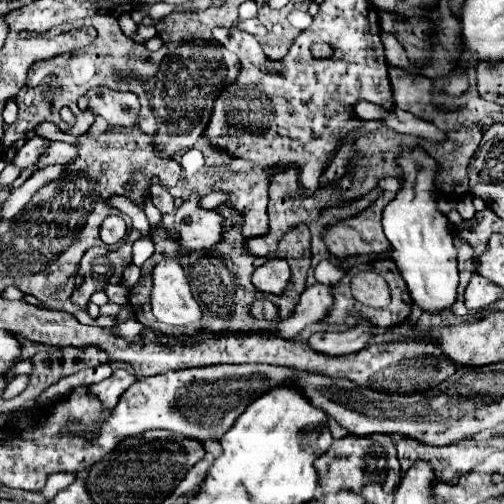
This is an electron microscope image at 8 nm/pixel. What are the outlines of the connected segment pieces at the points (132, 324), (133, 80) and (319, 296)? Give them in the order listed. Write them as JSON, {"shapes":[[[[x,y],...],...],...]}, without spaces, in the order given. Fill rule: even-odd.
{"shapes":[[[[129,318],[129,320],[125,320],[123,324],[117,324],[117,328],[113,326],[113,332],[119,334],[119,336],[123,336],[123,338],[129,340],[129,342],[137,342],[137,340],[141,340],[143,328],[145,328],[145,326],[143,326],[141,322]]],[[[95,14],[89,18],[78,20],[75,22],[66,22],[59,26],[53,27],[47,33],[50,36],[56,36],[63,32],[78,29],[83,26],[84,21],[88,21],[88,25],[93,26],[97,30],[97,40],[93,46],[71,52],[71,54],[59,54],[55,58],[47,58],[47,60],[39,60],[31,66],[29,74],[27,74],[27,84],[25,88],[19,90],[17,94],[17,106],[19,106],[19,116],[15,120],[15,124],[11,124],[1,140],[3,150],[7,150],[9,146],[13,146],[21,134],[25,136],[27,130],[33,130],[37,124],[41,122],[55,122],[61,124],[61,116],[59,110],[63,106],[69,106],[73,110],[73,114],[77,116],[77,122],[73,126],[67,126],[63,122],[63,130],[67,134],[73,136],[83,136],[89,132],[91,124],[95,122],[95,114],[91,110],[81,110],[77,106],[77,98],[87,94],[93,86],[107,86],[111,90],[119,90],[119,92],[133,92],[139,96],[141,100],[141,112],[139,112],[139,122],[137,126],[145,132],[145,134],[155,134],[159,130],[159,122],[153,114],[153,108],[149,106],[149,98],[147,98],[147,90],[145,84],[157,74],[163,58],[167,56],[167,46],[163,44],[157,52],[149,52],[143,44],[135,42],[133,38],[127,38],[119,24],[117,18],[111,14]],[[23,124],[23,130],[21,130]]],[[[313,284],[305,288],[305,292],[301,294],[301,300],[295,306],[293,316],[279,322],[272,333],[276,336],[283,336],[283,338],[295,338],[307,324],[323,320],[331,304],[333,304],[331,288]]]]}

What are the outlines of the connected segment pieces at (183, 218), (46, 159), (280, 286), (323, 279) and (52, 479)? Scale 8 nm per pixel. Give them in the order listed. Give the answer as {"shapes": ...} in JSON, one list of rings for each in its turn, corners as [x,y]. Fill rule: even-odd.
{"shapes":[[[[193,194],[175,212],[175,230],[179,242],[189,250],[213,248],[223,240],[223,214],[217,208],[201,208],[201,194]]],[[[53,142],[51,148],[47,152],[43,152],[43,156],[39,158],[39,168],[47,166],[47,164],[67,164],[75,158],[77,154],[77,146],[75,144],[67,144],[67,142]]],[[[267,258],[267,262],[253,272],[251,280],[257,290],[281,294],[289,282],[289,264],[285,258]]],[[[321,260],[317,266],[315,266],[315,280],[321,282],[321,284],[329,284],[329,286],[335,286],[339,282],[339,278],[345,276],[345,270],[329,260]]],[[[51,474],[51,476],[47,478],[47,484],[45,484],[45,488],[41,490],[41,494],[51,500],[57,492],[65,490],[75,478],[77,478],[77,474]]]]}

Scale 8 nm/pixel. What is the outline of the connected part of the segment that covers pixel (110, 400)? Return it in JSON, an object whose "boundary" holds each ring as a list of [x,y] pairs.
{"boundary":[[[121,366],[117,368],[109,378],[105,378],[103,382],[99,384],[93,384],[91,390],[95,392],[95,396],[103,398],[103,404],[105,404],[105,412],[103,416],[107,416],[107,412],[115,406],[115,402],[119,400],[119,396],[131,386],[137,382],[137,376],[133,374],[133,370],[129,366]]]}

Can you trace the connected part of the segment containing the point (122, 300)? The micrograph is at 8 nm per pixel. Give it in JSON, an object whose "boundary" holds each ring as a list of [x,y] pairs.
{"boundary":[[[107,284],[105,293],[110,302],[123,306],[129,302],[129,290],[121,284]]]}

